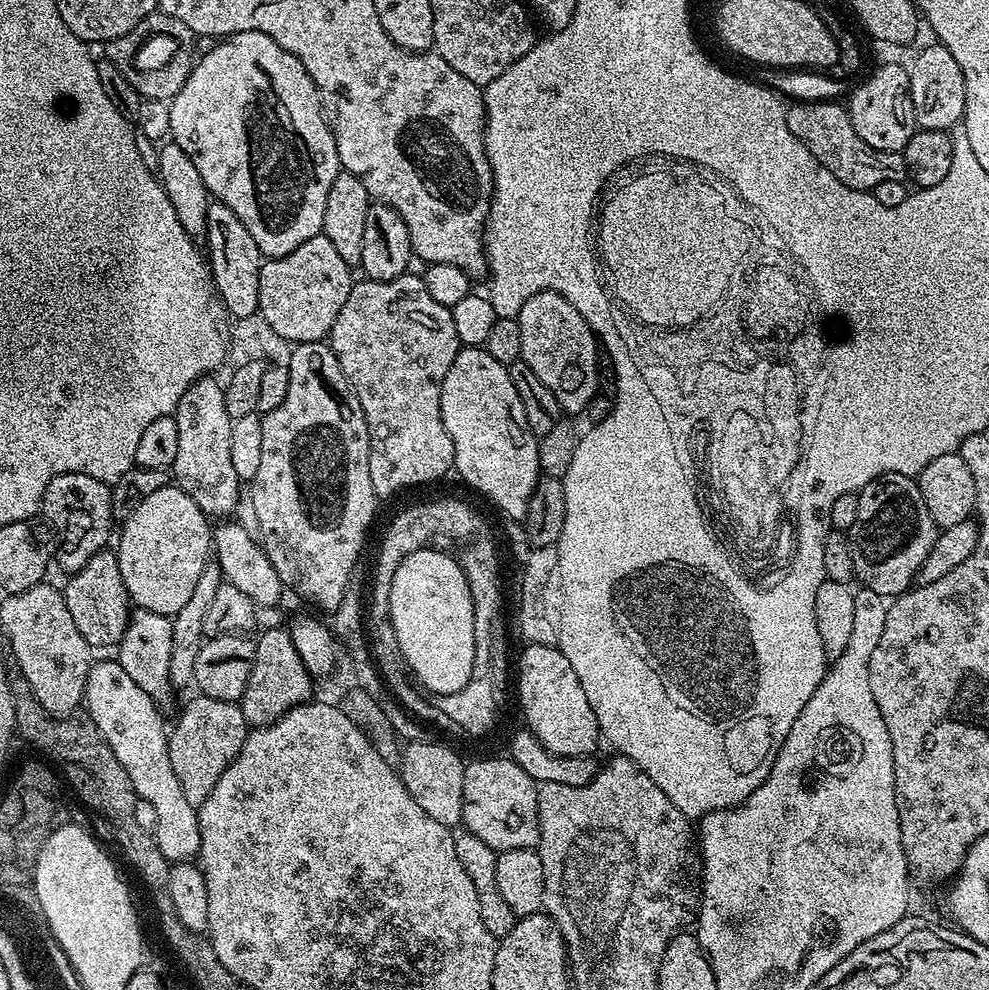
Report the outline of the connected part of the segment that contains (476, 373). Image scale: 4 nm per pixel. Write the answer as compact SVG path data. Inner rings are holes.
M464 346L461 347L460 353L454 358L453 364L450 365L450 370L446 374L446 378L442 382L442 398L440 399L440 409L442 410L442 422L446 426L446 434L450 434L450 438L454 442L454 458L459 459L458 465L454 467L455 475L460 475L459 479L466 485L472 480L475 487L474 492L478 488L484 488L484 492L488 493L488 488L514 488L514 490L522 490L522 486L532 484L534 475L540 470L538 462L538 446L539 439L530 430L530 426L526 422L526 410L522 410L522 398L518 398L518 390L514 390L514 382L508 373L508 365L498 362L498 358L490 358L490 354L483 346Z

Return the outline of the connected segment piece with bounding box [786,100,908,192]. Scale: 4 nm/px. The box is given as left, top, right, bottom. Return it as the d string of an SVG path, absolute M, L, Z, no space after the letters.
M805 100L787 105L786 126L838 182L850 186L854 190L871 192L874 186L882 182L898 182L908 180L908 167L903 152L887 152L874 150L874 146L866 146L862 138L858 138L858 130L854 130L854 122L850 122L850 114L843 103L832 100Z

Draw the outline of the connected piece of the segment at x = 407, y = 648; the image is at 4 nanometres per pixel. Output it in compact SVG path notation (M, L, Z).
M438 548L414 550L407 556L390 582L389 618L408 672L425 693L452 696L470 682L475 658L474 603L455 556Z

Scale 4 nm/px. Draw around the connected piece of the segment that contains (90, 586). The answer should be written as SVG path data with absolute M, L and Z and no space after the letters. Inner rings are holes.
M105 550L94 554L94 558L90 558L84 569L71 573L65 580L68 581L62 584L62 591L66 610L70 610L70 618L74 618L74 626L78 626L78 634L82 634L89 649L115 649L120 643L122 634L126 634L130 615L128 591L120 581L115 551Z

